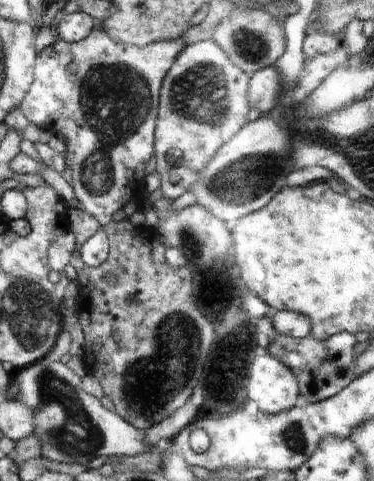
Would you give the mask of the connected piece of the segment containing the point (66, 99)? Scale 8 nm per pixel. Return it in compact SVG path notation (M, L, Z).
M95 25L91 34L81 42L71 43L57 39L54 44L47 46L39 52L35 65L35 82L28 95L24 97L23 103L19 110L25 115L30 124L43 127L45 130L51 131L53 134L61 134L66 139L66 164L71 169L70 185L75 191L75 198L83 205L83 210L91 213L101 226L105 226L113 221L113 216L117 212L125 212L125 208L130 209L129 204L135 202L143 204L147 200L148 194L144 188L145 168L147 162L154 153L154 129L156 117L158 116L158 99L162 81L165 79L169 68L173 65L177 54L185 48L182 38L176 40L156 41L146 45L145 47L135 47L117 43L105 30L103 26Z

